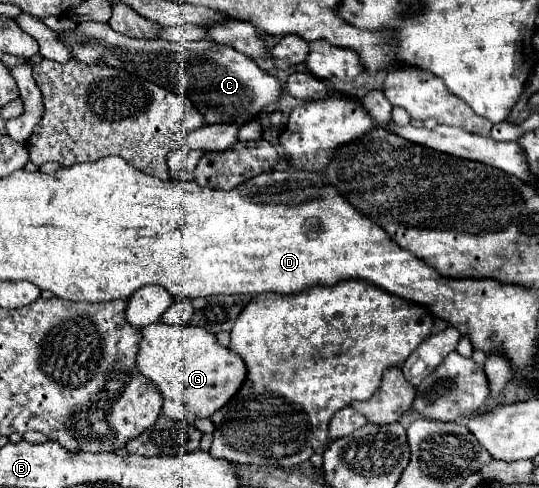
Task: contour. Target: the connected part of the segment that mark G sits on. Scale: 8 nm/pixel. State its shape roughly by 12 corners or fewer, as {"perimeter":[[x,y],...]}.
{"perimeter":[[146,325],[138,369],[164,415],[212,417],[246,381],[198,325]]}

